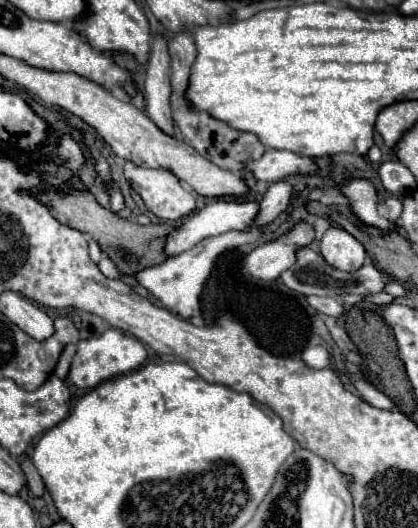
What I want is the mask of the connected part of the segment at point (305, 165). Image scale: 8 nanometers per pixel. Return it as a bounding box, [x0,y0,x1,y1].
[245,149,317,181]

